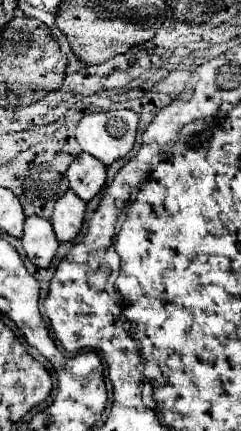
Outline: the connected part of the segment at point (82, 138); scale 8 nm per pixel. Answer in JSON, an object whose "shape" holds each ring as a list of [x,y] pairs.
{"shape":[[[130,109],[90,113],[82,117],[76,129],[76,141],[82,151],[94,155],[104,165],[112,165],[116,159],[122,159],[132,151],[138,121],[138,113]]]}

